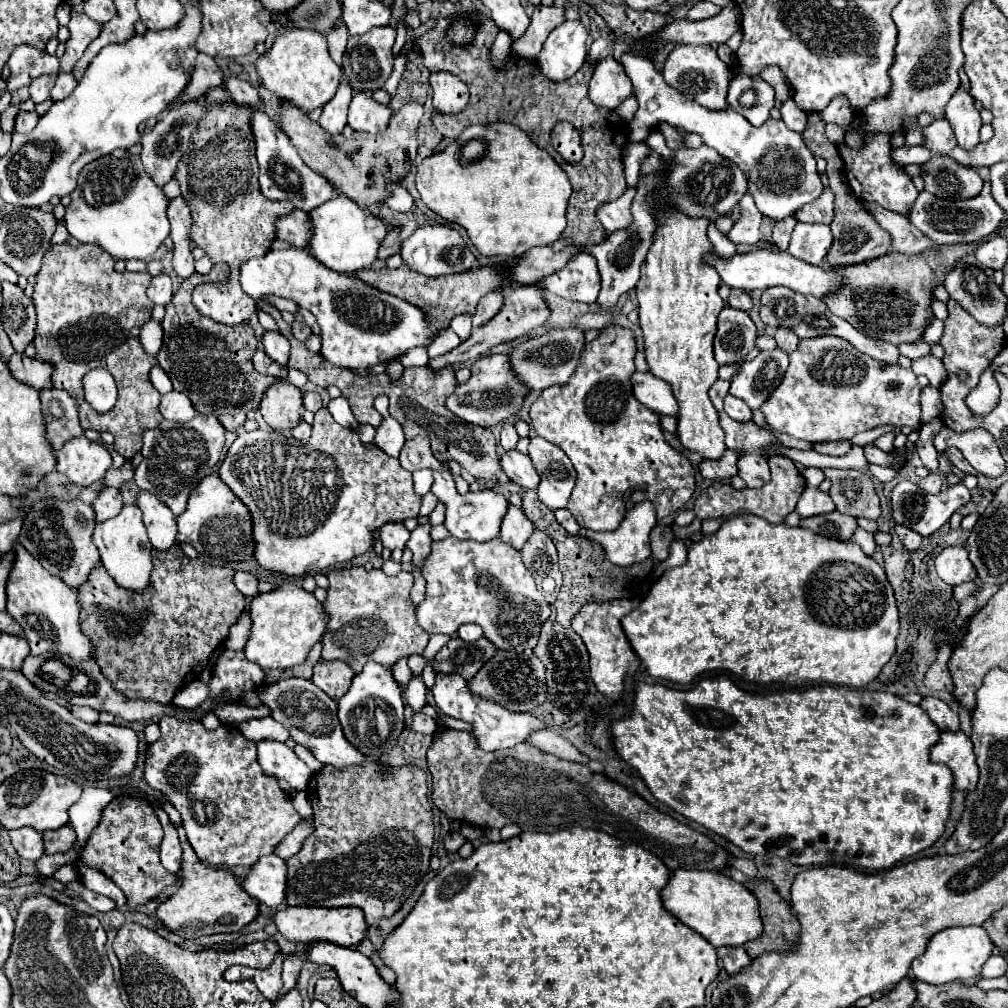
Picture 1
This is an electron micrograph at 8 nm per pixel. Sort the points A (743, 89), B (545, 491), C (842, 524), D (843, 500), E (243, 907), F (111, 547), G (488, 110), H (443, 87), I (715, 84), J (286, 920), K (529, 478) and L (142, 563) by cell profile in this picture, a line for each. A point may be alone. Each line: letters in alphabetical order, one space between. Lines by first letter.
A
B
C
D
E
F L
G
H
I
J
K

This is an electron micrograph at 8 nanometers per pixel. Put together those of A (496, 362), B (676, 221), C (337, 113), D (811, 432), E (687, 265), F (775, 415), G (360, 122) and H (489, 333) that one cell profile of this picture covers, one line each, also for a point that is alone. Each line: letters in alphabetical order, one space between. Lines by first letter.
A
B E
C
D F
G
H

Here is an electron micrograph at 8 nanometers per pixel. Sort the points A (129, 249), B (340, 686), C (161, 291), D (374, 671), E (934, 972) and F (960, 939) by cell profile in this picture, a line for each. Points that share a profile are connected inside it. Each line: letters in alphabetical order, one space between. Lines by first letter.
A
B
C
D
E F

